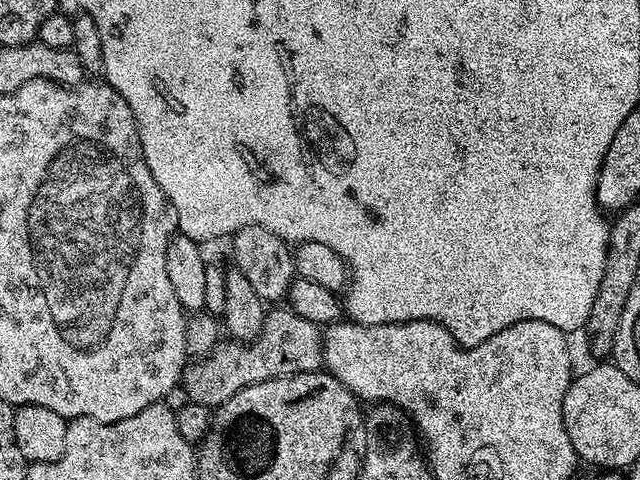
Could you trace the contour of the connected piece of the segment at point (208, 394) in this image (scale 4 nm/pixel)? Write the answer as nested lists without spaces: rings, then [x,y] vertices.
[[[275,306],[263,319],[261,334],[255,340],[223,342],[202,359],[192,359],[183,370],[181,387],[188,392],[190,403],[218,410],[237,390],[245,390],[245,386],[282,376],[318,372],[323,367],[320,325],[301,318],[290,307]]]

